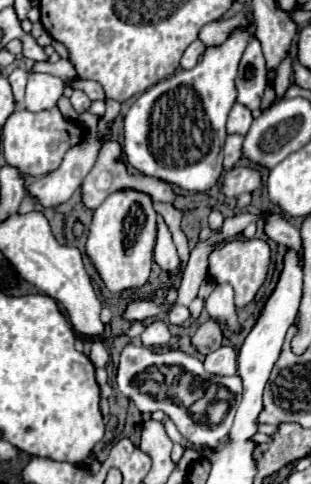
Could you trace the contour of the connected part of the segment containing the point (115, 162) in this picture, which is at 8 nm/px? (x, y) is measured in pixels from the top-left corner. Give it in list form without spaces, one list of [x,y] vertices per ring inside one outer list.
[[[106,99],[106,113],[104,113],[104,117],[102,117],[102,147],[100,147],[100,153],[98,153],[98,159],[96,159],[92,171],[90,171],[88,177],[82,181],[82,187],[80,187],[80,189],[82,189],[82,203],[84,203],[88,209],[96,209],[108,195],[112,195],[112,193],[116,193],[116,191],[120,191],[120,189],[136,189],[136,191],[140,191],[140,193],[146,193],[146,195],[152,197],[154,201],[172,203],[176,195],[174,195],[172,187],[170,187],[166,181],[156,179],[156,177],[146,177],[146,175],[138,173],[138,171],[134,171],[134,175],[128,173],[126,163],[122,161],[122,147],[120,147],[120,143],[118,143],[118,141],[112,137],[112,133],[110,133],[112,123],[114,123],[114,119],[118,117],[120,109],[120,103],[116,103],[116,101],[112,101],[112,99]]]

